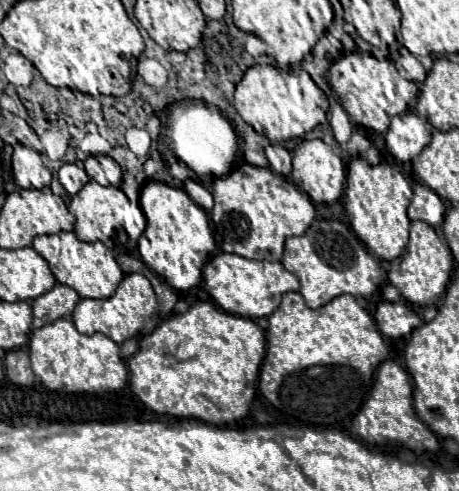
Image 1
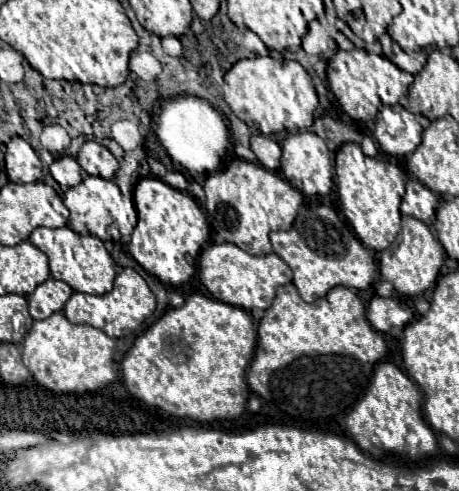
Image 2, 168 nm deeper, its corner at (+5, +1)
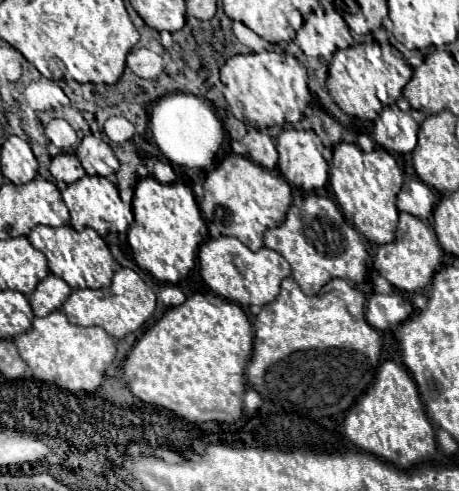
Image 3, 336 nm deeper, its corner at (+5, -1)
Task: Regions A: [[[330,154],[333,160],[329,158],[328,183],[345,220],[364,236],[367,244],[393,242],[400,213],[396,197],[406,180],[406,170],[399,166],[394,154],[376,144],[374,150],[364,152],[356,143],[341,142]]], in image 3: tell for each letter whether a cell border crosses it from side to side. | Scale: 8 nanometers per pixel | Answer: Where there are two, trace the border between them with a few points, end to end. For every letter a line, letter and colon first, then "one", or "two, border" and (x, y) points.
A: one

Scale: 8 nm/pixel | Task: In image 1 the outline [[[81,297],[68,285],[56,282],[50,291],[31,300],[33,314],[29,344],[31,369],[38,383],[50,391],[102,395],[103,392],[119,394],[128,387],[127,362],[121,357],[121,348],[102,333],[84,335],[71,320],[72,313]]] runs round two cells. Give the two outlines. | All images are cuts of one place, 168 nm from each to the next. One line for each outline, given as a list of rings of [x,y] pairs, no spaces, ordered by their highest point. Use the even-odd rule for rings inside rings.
[[[56,282],[50,291],[31,300],[33,329],[50,325],[61,318],[71,318],[81,297],[68,285]]]
[[[61,318],[33,329],[27,350],[38,383],[50,391],[102,395],[103,392],[119,394],[128,387],[129,372],[126,360],[121,357],[120,346],[102,333],[80,333],[71,318]]]

